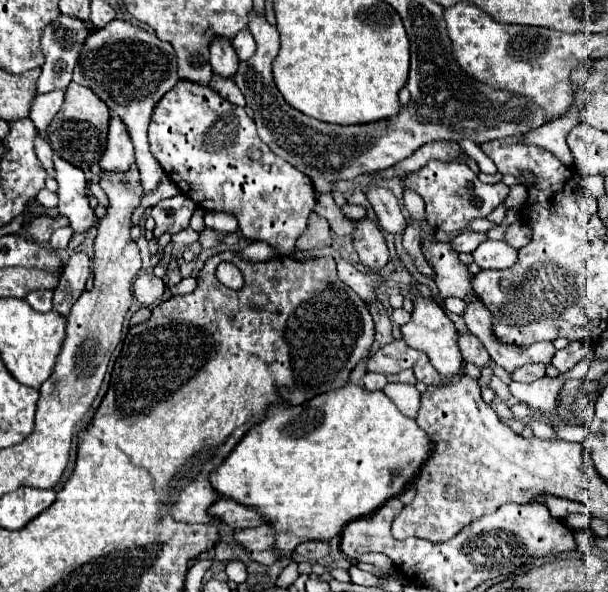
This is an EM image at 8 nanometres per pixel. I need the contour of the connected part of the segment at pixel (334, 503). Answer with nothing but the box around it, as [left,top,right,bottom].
[210,385,430,557]

